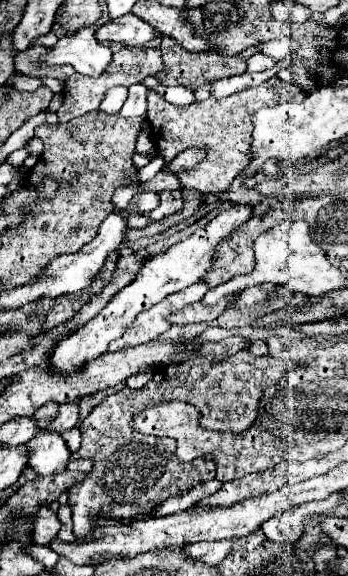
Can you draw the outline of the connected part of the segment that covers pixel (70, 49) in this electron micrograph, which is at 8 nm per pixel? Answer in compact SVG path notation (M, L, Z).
M81 29L75 35L61 37L57 45L43 55L43 61L49 65L71 65L77 73L97 77L111 63L111 49L103 43L93 43L89 29Z

